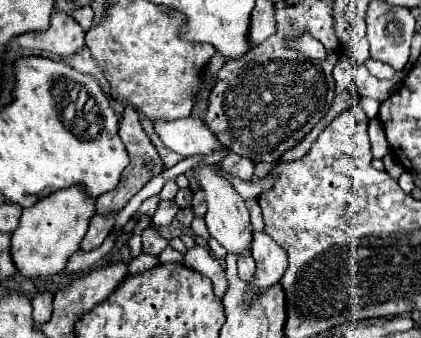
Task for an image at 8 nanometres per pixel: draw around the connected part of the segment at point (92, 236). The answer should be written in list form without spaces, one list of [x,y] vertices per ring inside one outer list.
[[[94,216],[92,222],[90,222],[90,228],[86,232],[86,236],[80,242],[80,250],[90,252],[90,250],[98,248],[106,240],[112,224],[114,224],[114,216]]]

